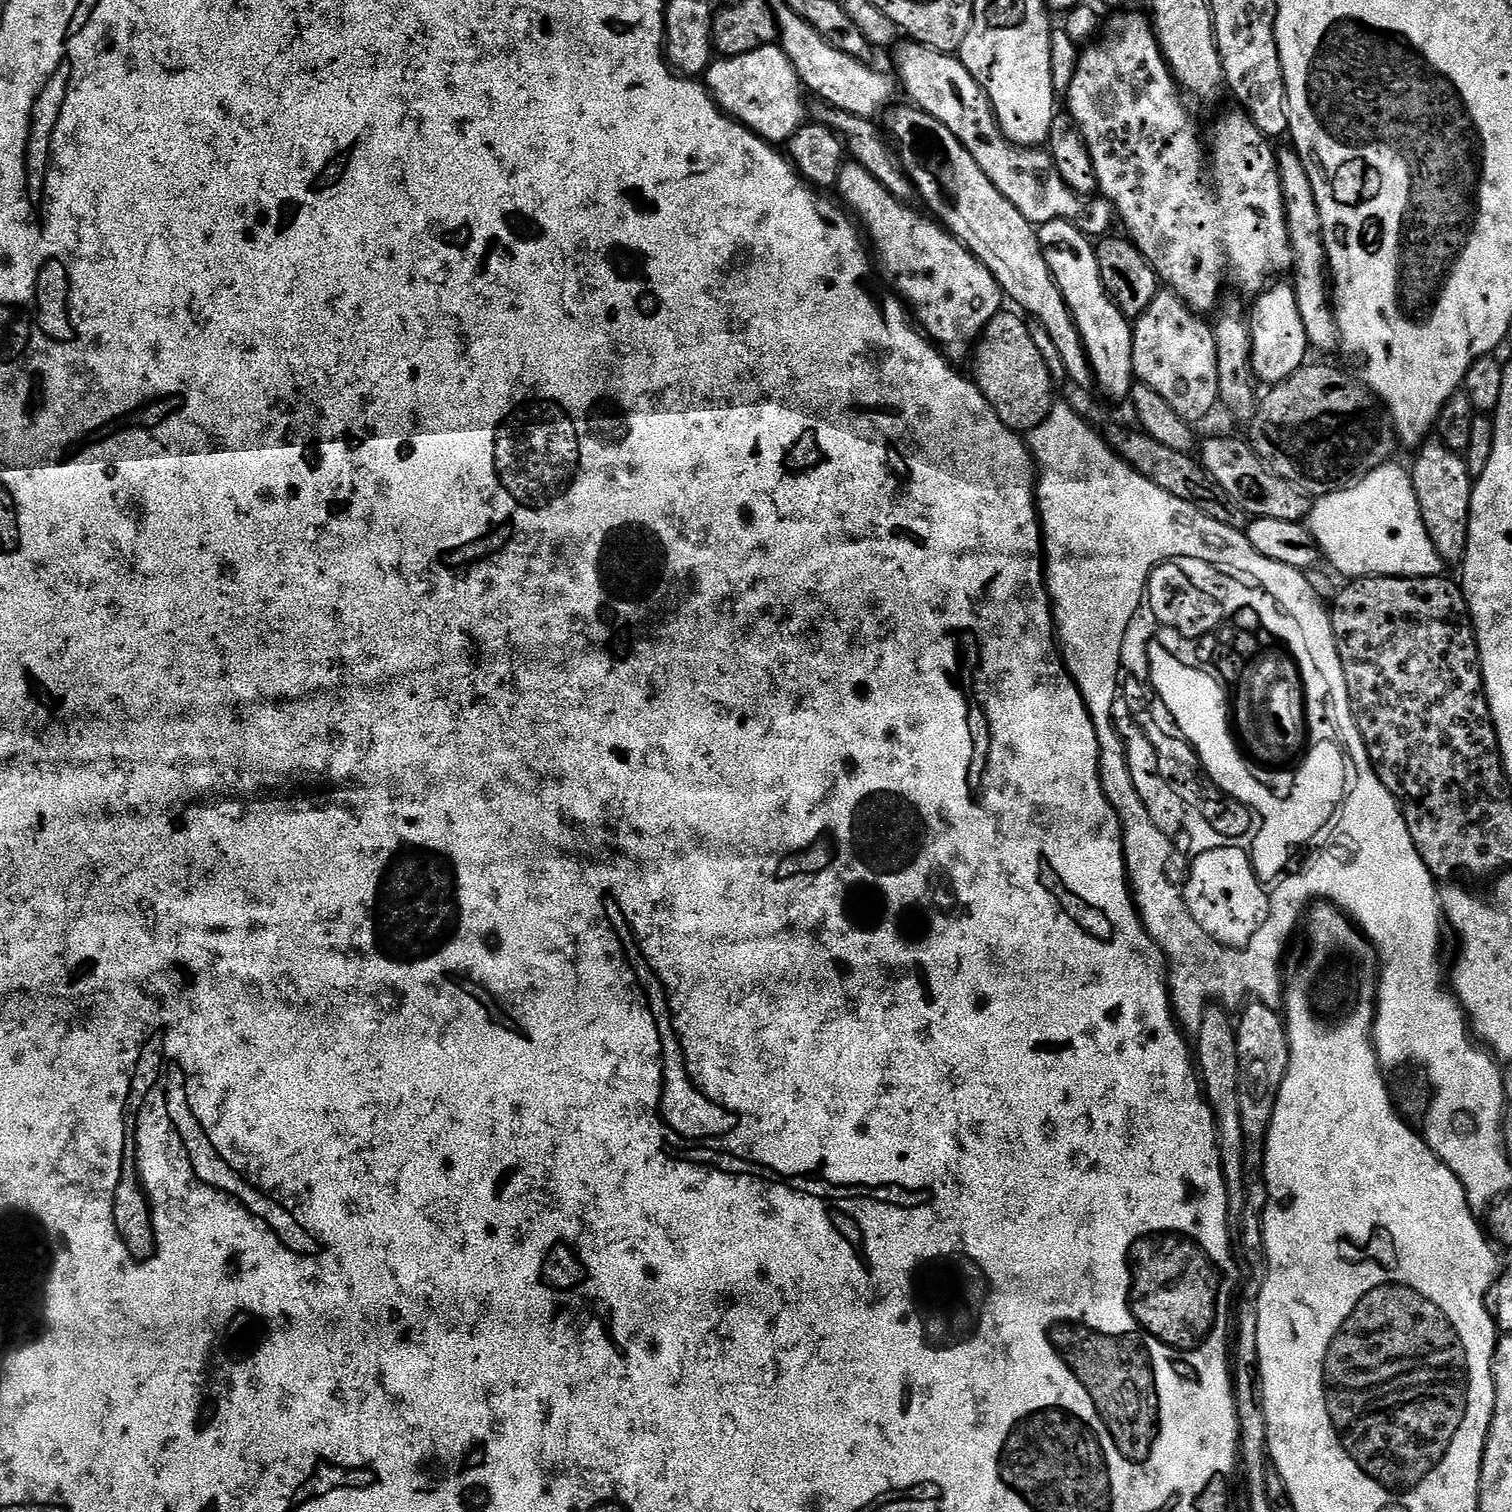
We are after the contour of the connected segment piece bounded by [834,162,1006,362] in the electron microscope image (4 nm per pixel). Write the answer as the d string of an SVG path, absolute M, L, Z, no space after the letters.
M845 163L834 188L840 191L843 207L866 233L879 267L881 264L888 271L888 280L896 287L895 295L910 305L915 323L949 360L967 361L984 328L1006 300L994 274L990 274L980 259L947 228L927 215L919 216L911 203L894 198L894 194L860 164Z

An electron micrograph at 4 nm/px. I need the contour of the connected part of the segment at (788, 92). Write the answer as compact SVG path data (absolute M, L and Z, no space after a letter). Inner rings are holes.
M779 43L750 50L750 54L713 59L702 80L720 109L770 145L787 145L788 139L806 123L806 89Z

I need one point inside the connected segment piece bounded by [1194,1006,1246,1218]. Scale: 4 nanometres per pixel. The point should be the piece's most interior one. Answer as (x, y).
(1216, 1050)

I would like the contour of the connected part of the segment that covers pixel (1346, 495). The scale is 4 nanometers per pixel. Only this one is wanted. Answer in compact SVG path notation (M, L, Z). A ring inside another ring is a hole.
M1397 462L1379 464L1374 470L1359 477L1347 486L1334 492L1326 492L1315 497L1312 511L1306 521L1308 529L1320 547L1321 557L1329 560L1344 578L1363 578L1365 576L1439 576L1445 571L1444 559L1434 550L1430 534L1422 522L1418 510L1418 498L1414 494L1409 469Z

